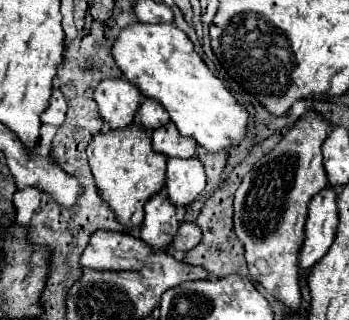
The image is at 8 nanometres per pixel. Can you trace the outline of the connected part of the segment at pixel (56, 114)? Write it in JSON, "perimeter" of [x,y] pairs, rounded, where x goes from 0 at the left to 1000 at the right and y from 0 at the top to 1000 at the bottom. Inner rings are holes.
{"perimeter":[[[152,272],[152,291],[146,291],[146,309],[140,309],[140,334],[117,353],[117,384],[140,384],[140,391],[175,391],[181,372],[186,372],[186,353],[192,353],[192,316],[186,316],[186,297]]]}

